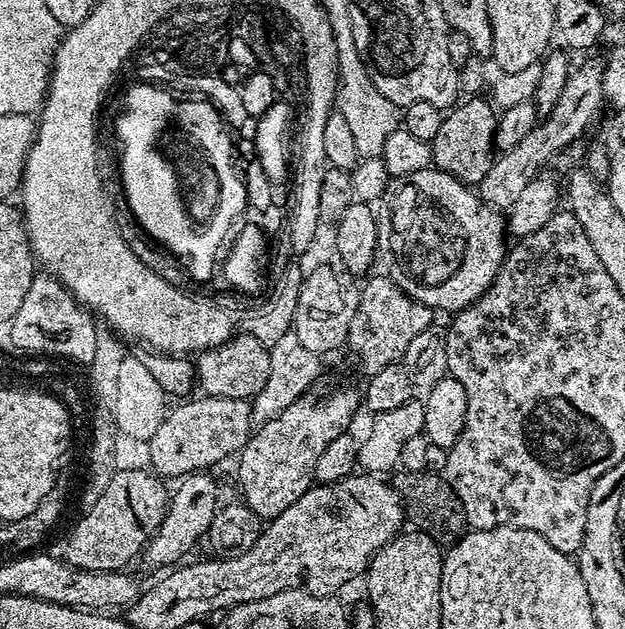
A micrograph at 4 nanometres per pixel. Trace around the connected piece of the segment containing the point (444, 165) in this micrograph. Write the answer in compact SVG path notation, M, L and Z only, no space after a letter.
M474 95L466 99L468 101L463 100L457 107L451 108L443 116L440 131L436 131L436 139L432 142L433 164L467 183L482 181L496 156L499 118L496 116L495 106L489 100L486 102L481 99L481 96Z

